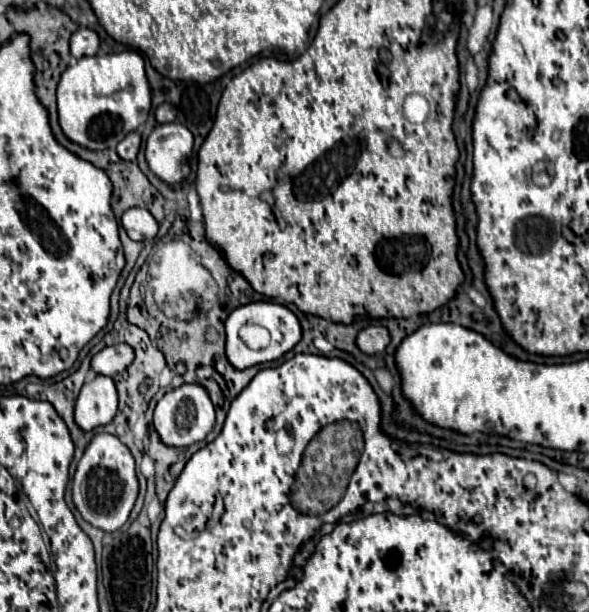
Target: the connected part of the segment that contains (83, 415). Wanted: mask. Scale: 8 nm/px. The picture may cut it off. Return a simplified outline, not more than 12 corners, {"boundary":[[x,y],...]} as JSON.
{"boundary":[[92,375],[76,401],[82,431],[112,421],[118,407],[114,379]]}

